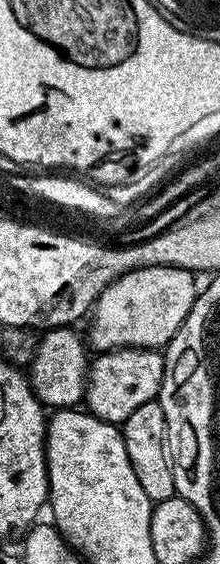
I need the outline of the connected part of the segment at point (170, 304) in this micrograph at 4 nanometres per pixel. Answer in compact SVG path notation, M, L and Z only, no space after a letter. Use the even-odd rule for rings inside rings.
M153 265L145 266L144 268L137 268L129 270L127 273L121 274L111 284L105 286L103 292L100 294L98 300L95 301L93 311L90 313L89 321L91 320L91 340L89 336L89 344L96 353L109 352L121 348L154 348L156 350L162 349L168 342L171 341L177 334L177 330L181 326L181 322L185 322L185 318L189 314L189 310L193 306L197 295L197 287L195 288L196 273L189 269L175 268L173 265Z

